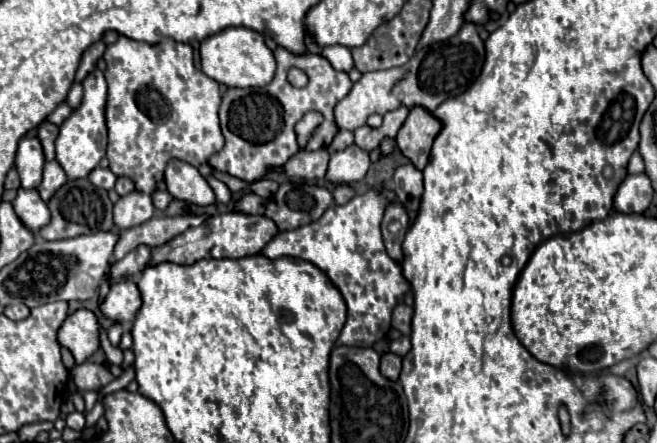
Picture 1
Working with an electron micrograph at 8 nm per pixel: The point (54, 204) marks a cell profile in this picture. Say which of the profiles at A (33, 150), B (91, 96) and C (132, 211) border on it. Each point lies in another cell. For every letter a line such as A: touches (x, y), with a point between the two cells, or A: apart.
A: apart
B: touches (78, 179)
C: touches (113, 217)

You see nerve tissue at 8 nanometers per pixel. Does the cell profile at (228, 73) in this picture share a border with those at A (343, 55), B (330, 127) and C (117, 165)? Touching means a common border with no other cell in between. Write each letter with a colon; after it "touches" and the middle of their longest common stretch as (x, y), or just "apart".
A: apart
B: touches (265, 85)
C: touches (208, 76)

